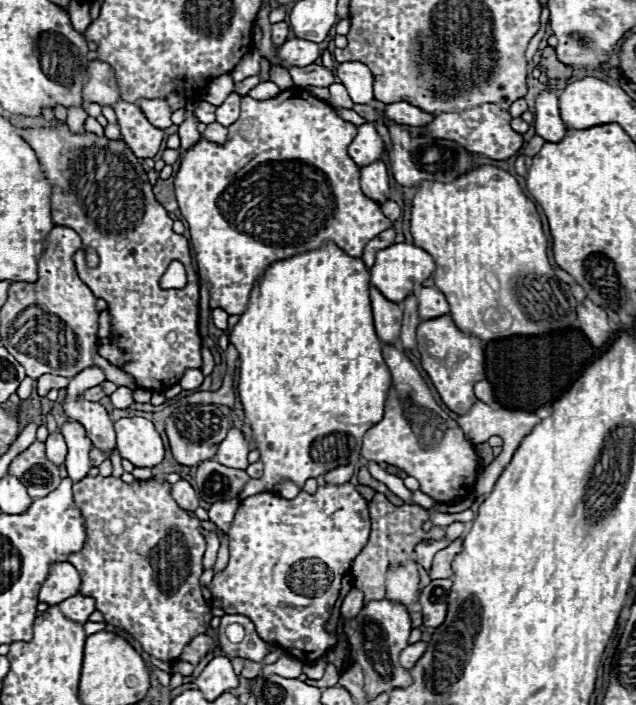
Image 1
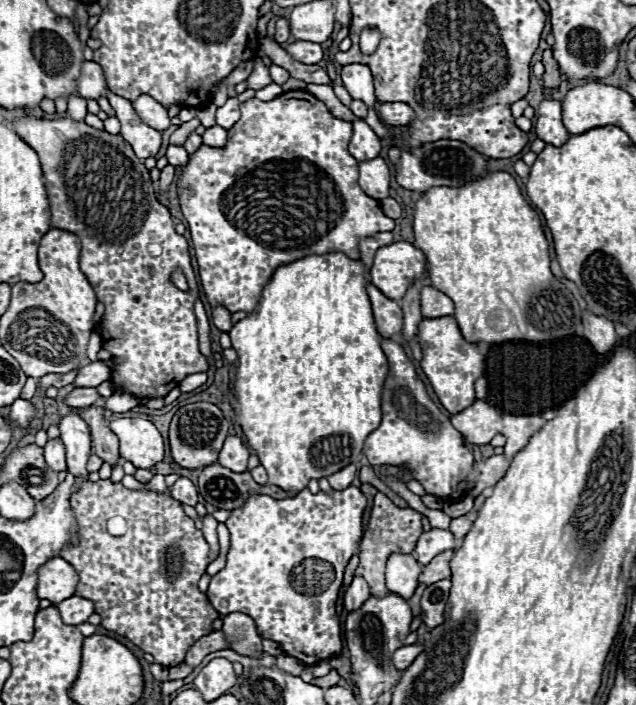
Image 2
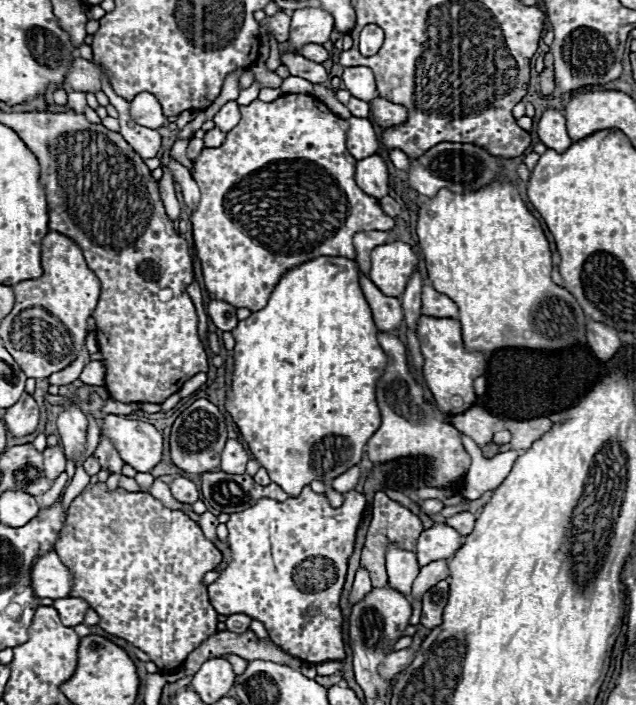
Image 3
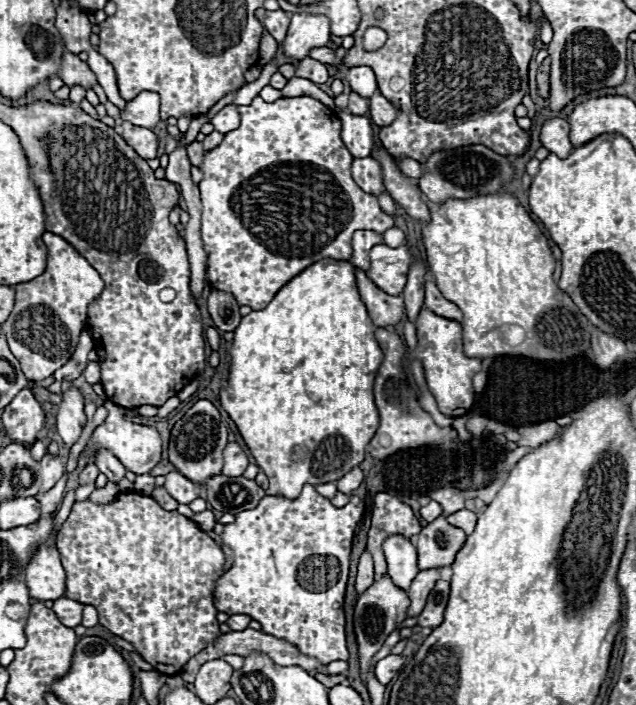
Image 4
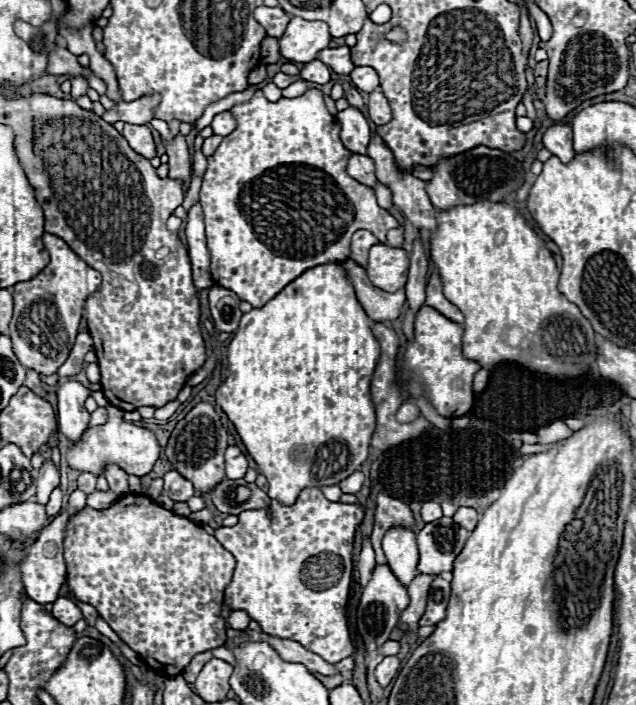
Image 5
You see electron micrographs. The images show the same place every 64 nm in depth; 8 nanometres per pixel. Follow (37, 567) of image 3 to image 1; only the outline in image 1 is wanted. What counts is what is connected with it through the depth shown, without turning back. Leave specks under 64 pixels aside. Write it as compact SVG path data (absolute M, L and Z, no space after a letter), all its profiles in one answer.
M56 562L50 570L50 576L40 588L40 602L56 606L58 602L78 594L78 586L80 586L78 570L74 570L70 562Z

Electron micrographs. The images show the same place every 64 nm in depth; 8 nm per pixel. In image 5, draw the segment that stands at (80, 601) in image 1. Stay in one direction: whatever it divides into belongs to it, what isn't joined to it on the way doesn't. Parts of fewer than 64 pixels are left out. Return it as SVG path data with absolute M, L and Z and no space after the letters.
M58 598L58 600L54 602L52 614L54 614L54 618L58 618L64 626L74 626L78 620L82 620L80 608L78 608L72 600L68 600L68 598Z

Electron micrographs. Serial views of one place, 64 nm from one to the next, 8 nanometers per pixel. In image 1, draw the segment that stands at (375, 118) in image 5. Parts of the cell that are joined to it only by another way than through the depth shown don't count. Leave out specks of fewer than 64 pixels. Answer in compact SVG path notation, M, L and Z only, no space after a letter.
M408 102L386 104L384 112L390 120L404 124L404 126L424 126L424 124L430 124L434 120L432 114L426 114L424 110L418 110L416 106L408 104Z

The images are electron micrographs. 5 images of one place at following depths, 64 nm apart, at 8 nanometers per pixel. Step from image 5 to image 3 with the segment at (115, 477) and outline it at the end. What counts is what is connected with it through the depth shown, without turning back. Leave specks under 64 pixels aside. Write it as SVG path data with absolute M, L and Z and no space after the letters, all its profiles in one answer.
M100 436L100 444L98 444L94 456L98 458L98 462L100 462L100 466L104 470L108 470L108 472L122 472L124 462L122 462L118 450L114 448L114 444L110 442L110 438Z

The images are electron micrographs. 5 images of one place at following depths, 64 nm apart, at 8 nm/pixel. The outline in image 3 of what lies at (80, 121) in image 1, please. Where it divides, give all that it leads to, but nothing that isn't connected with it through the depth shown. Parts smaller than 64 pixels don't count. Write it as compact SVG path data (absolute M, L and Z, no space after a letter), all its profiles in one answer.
M70 92L70 94L68 94L68 108L74 110L76 114L84 114L86 94L82 94L82 92Z

